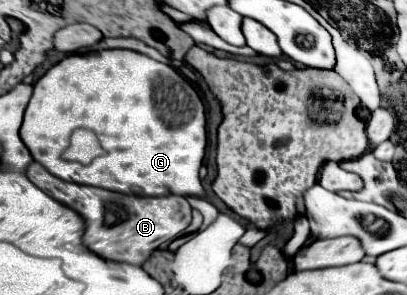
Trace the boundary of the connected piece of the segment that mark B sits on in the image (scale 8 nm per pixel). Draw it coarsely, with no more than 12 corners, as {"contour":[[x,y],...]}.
{"contour":[[27,177],[85,219],[83,245],[143,265],[191,223],[185,197]]}

